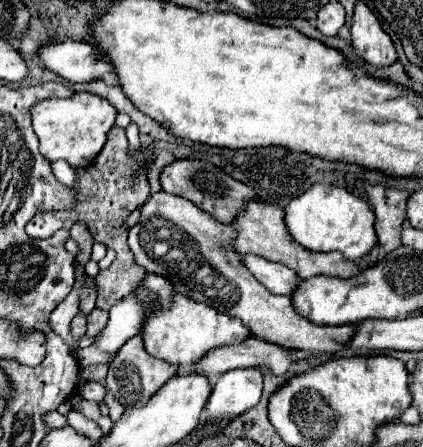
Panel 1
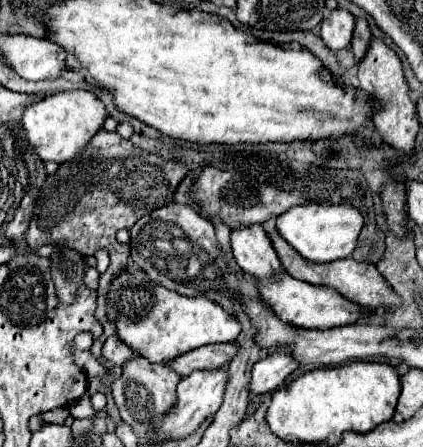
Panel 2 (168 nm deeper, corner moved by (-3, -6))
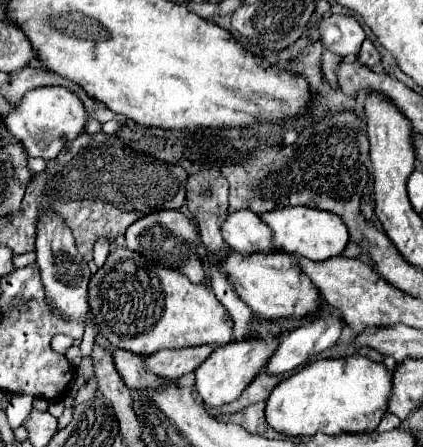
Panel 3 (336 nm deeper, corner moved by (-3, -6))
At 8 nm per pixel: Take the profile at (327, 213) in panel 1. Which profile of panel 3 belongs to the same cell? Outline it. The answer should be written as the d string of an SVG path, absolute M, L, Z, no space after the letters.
M285 206L277 210L269 210L261 214L261 220L271 228L273 232L273 248L279 252L299 254L309 260L327 260L343 252L343 248L349 242L349 232L343 220L337 214L305 208L305 206Z

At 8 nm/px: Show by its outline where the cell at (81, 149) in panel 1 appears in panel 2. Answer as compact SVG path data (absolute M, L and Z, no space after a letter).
M65 90L45 96L41 102L31 104L23 114L23 128L27 132L29 144L35 148L41 160L49 162L71 162L85 150L91 138L103 128L107 120L107 108L101 106L101 100L89 90Z

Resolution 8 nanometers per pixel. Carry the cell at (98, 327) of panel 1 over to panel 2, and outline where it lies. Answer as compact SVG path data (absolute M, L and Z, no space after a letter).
M111 334L103 342L103 356L105 356L105 360L109 360L113 364L123 366L127 360L133 358L133 350L125 342L121 342L121 338L117 338L117 334Z

